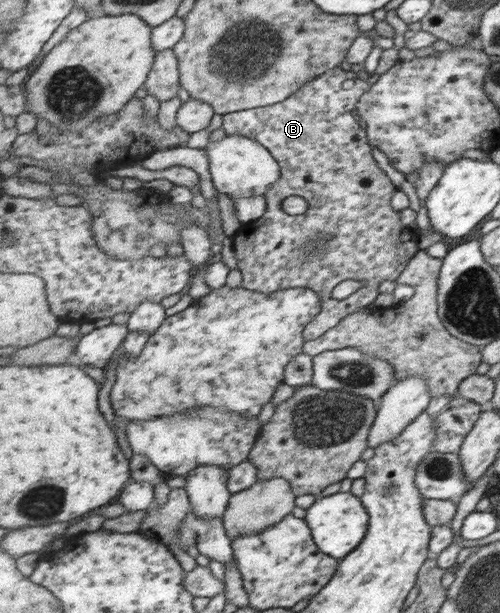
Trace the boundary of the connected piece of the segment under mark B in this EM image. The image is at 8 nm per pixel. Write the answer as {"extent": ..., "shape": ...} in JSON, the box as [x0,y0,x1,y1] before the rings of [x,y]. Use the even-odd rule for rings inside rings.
{"extent":[223,67,420,342],"shape":[[[337,67],[305,83],[301,90],[283,102],[223,116],[227,135],[245,135],[268,147],[282,170],[281,178],[265,194],[268,212],[260,221],[242,224],[232,236],[238,268],[243,271],[245,278],[242,287],[263,293],[305,287],[320,294],[322,311],[304,330],[306,342],[323,337],[350,314],[373,304],[379,296],[378,287],[381,283],[386,280],[397,282],[420,251],[419,238],[411,229],[407,228],[407,234],[403,234],[405,226],[401,226],[401,211],[395,211],[391,206],[397,189],[391,183],[391,178],[377,166],[371,154],[372,145],[367,142],[368,130],[359,124],[353,114],[353,108],[370,88],[372,85],[365,82],[363,74]],[[349,278],[361,280],[364,285],[345,299],[331,298],[333,288]]]}

